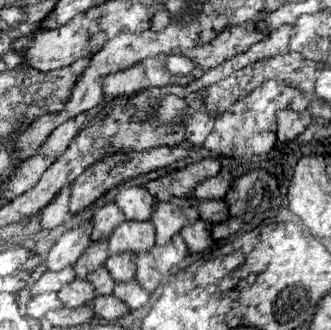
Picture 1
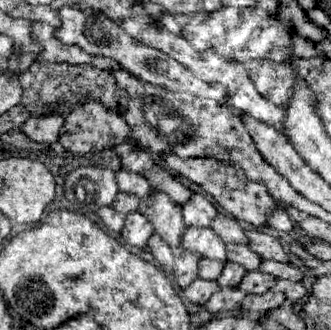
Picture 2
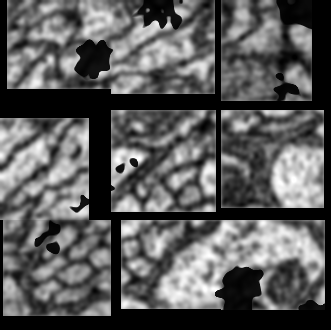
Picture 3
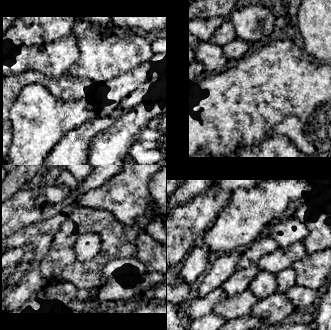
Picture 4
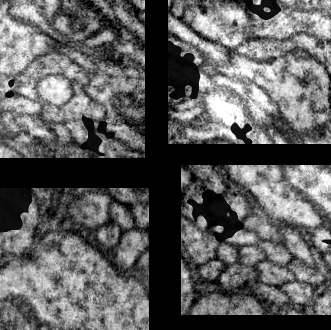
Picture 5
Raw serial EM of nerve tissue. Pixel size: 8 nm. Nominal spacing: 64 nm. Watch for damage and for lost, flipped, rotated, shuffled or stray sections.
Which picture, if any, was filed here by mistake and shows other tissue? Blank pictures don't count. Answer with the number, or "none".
none

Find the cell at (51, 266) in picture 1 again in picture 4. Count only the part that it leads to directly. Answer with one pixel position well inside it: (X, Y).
(225, 266)

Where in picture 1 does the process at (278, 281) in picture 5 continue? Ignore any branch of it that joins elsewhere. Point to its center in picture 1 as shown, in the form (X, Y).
(79, 294)

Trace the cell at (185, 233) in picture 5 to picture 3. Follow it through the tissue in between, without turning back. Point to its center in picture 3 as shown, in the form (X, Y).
(154, 244)

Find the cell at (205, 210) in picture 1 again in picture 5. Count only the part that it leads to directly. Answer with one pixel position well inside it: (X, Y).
(120, 214)

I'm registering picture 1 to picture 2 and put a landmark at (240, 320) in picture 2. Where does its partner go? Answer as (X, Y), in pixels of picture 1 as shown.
(89, 328)

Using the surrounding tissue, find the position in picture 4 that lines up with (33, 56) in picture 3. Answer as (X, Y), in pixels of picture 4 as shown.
(20, 86)

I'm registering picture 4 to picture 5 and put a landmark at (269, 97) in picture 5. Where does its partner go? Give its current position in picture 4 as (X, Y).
(69, 132)

